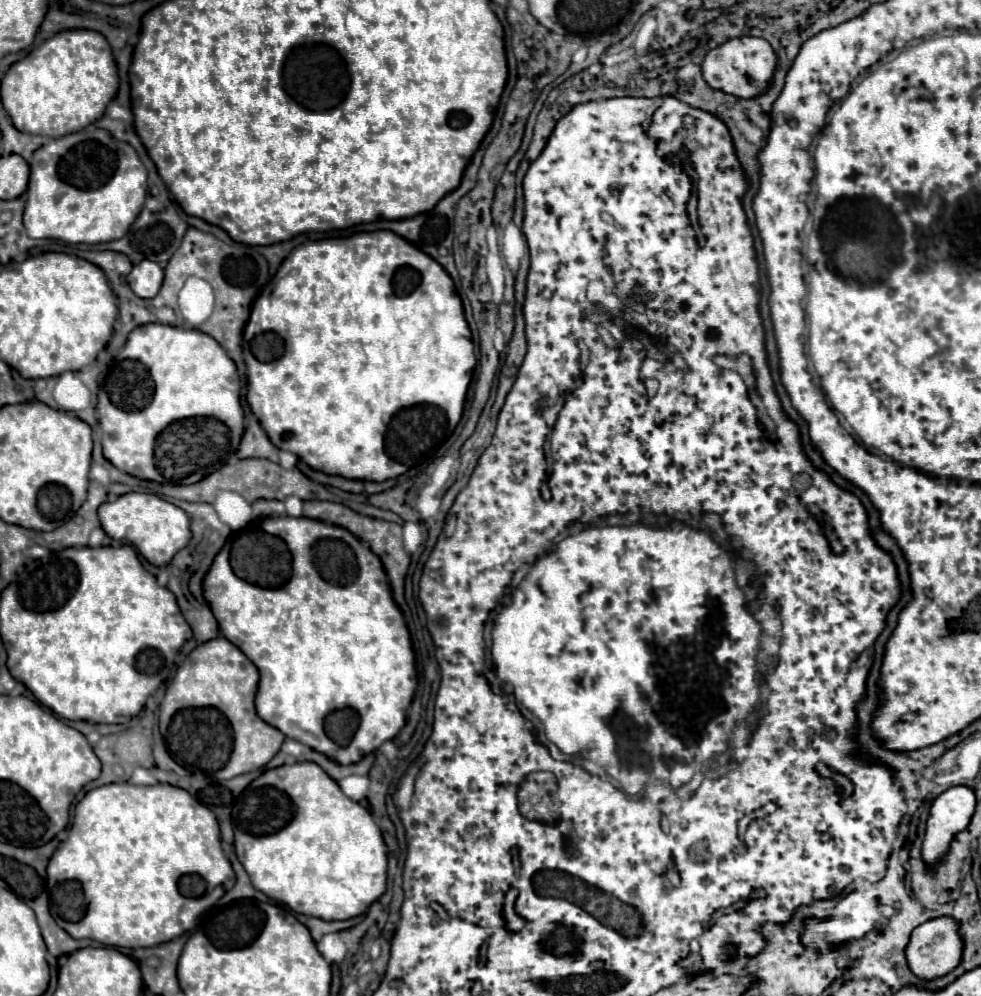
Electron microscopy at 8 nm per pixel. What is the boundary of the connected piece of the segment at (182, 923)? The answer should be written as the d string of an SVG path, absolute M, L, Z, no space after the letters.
M106 784L90 790L76 804L70 834L56 848L48 864L50 912L56 924L72 938L88 938L120 948L156 946L195 929L196 920L200 921L204 912L216 906L234 882L234 870L220 846L216 816L186 790L170 784Z

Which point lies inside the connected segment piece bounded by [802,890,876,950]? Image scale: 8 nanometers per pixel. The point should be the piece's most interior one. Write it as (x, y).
(853, 915)

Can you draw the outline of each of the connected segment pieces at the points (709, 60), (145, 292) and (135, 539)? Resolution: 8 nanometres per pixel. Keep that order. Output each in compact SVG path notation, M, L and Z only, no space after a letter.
M752 36L728 40L726 44L710 50L702 62L702 74L710 88L746 100L764 94L774 78L774 72L776 72L776 52L764 38L752 38Z
M142 260L128 274L128 286L140 298L154 298L162 286L164 270L156 262Z
M128 492L118 498L104 502L98 508L98 518L104 532L114 540L124 540L134 546L150 564L162 566L172 560L172 556L184 548L190 540L190 518L178 506L142 492Z

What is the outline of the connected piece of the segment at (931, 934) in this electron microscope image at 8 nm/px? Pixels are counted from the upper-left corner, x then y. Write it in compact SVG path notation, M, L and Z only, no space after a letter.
M940 916L912 930L910 942L906 946L906 958L912 974L916 974L920 980L936 980L942 978L944 974L950 974L960 964L960 950L964 950L964 942L960 942L956 926L960 926L956 918Z

